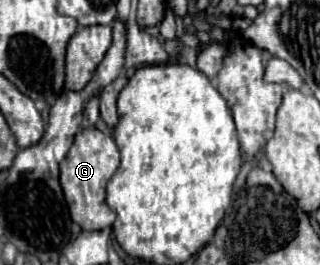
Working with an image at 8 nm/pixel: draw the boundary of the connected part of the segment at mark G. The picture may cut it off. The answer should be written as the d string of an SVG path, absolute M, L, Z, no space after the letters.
M83 129L75 135L75 141L61 163L61 187L71 213L71 219L85 231L107 229L115 221L115 213L105 203L105 185L119 169L119 149L111 135L99 129Z

